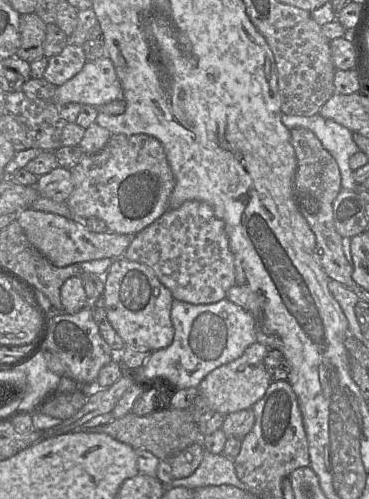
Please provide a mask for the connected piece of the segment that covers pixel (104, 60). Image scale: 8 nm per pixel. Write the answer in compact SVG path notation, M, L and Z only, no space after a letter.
M101 57L94 61L87 61L82 70L63 85L57 86L52 102L57 106L67 103L79 103L101 107L115 100L122 99L123 88L116 74L113 62L109 57Z

